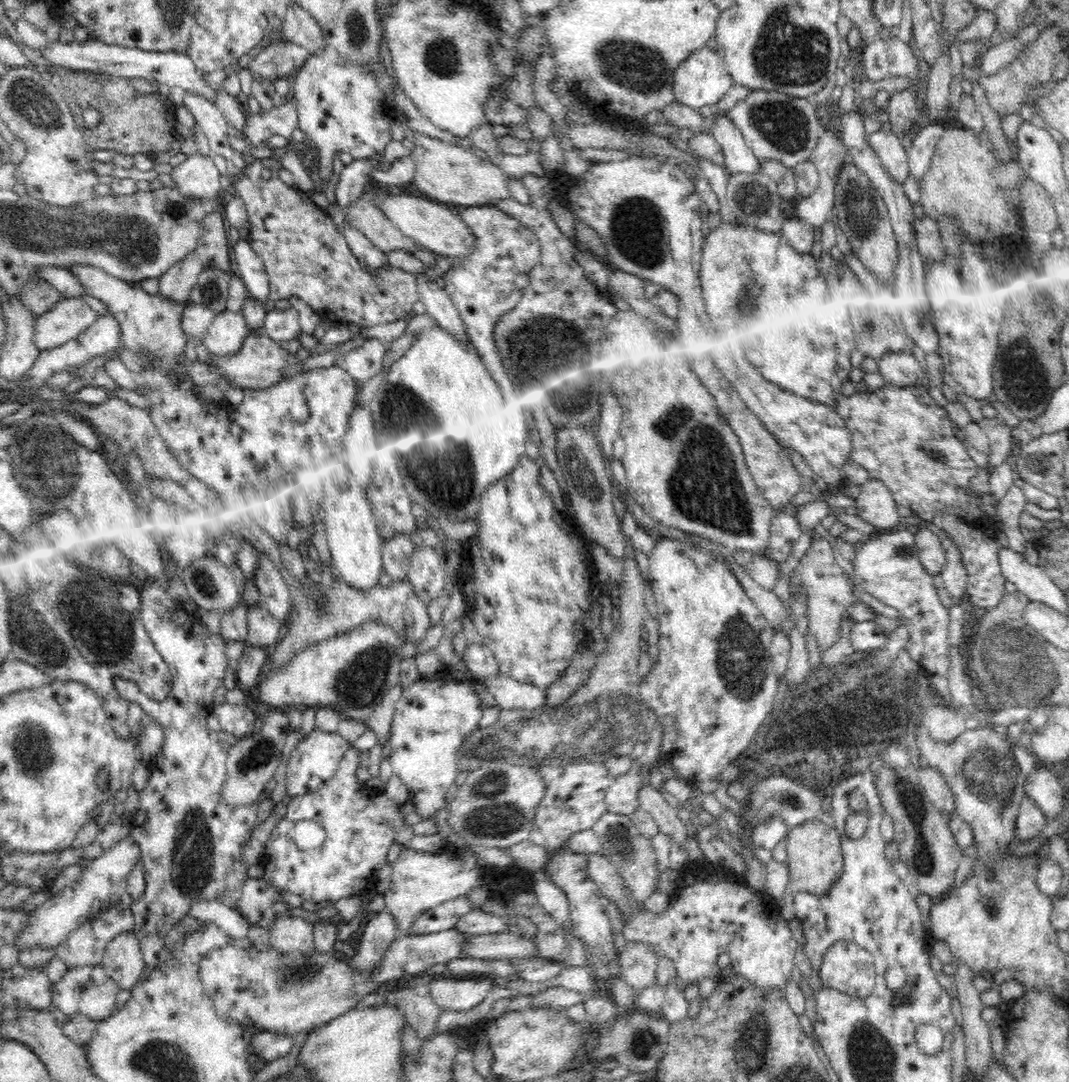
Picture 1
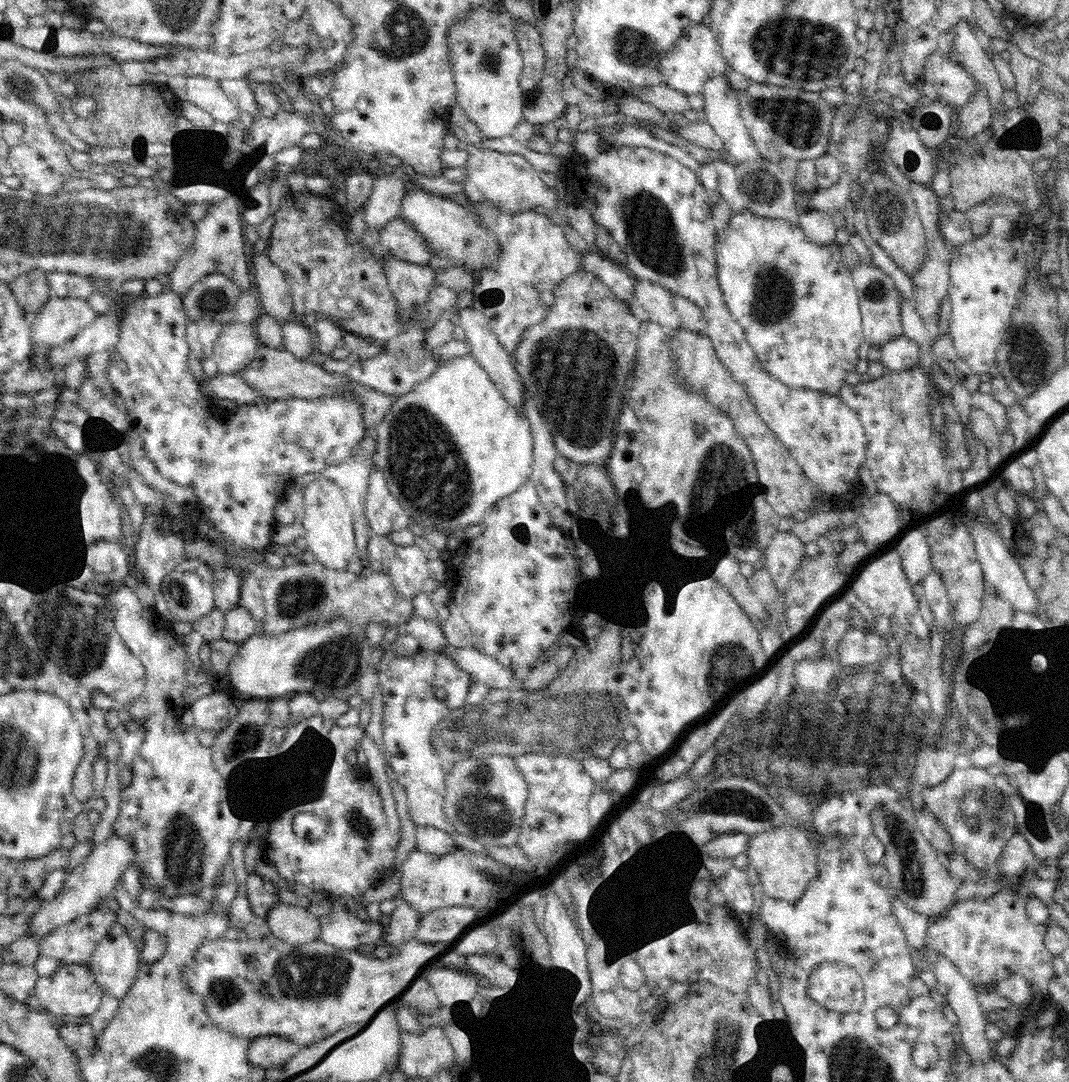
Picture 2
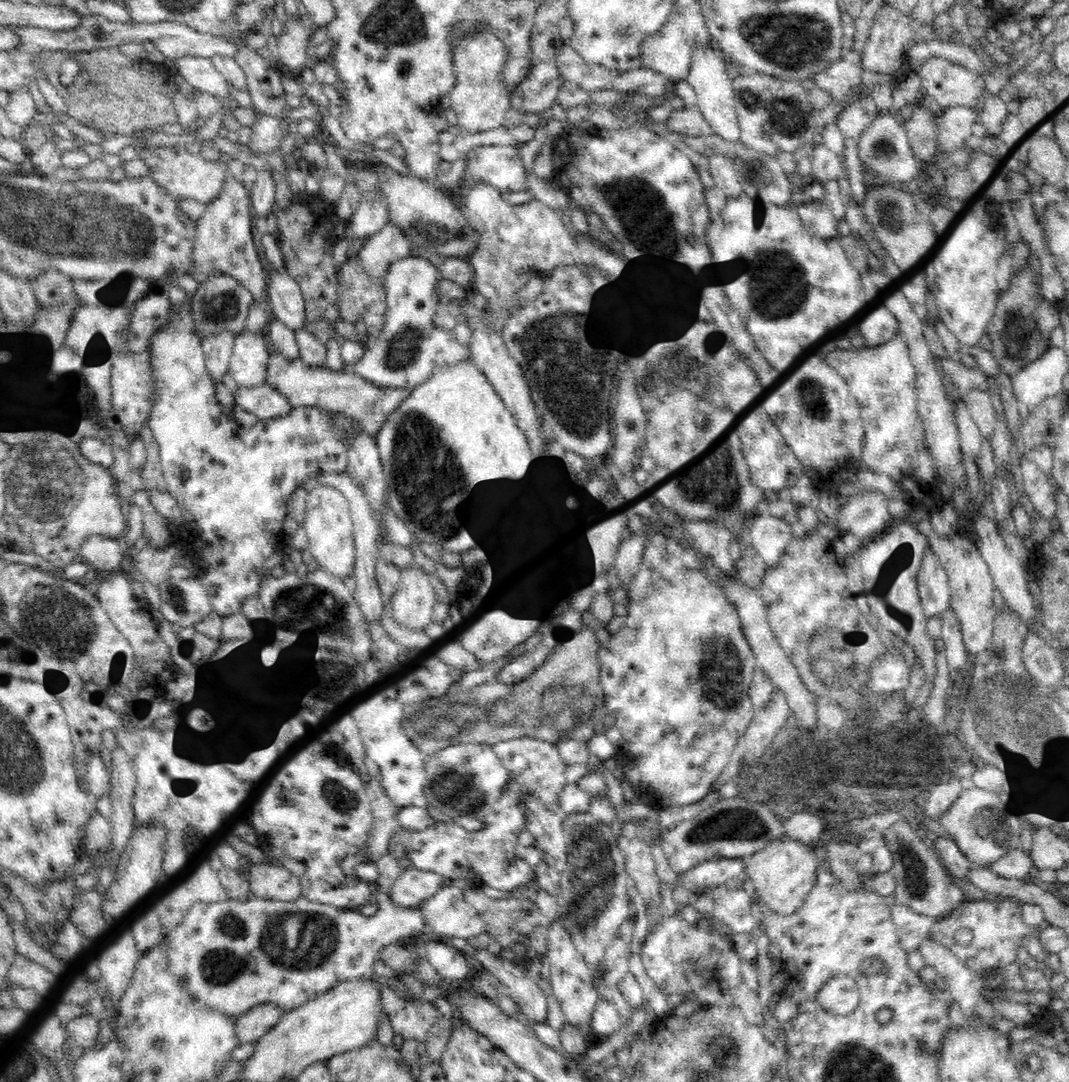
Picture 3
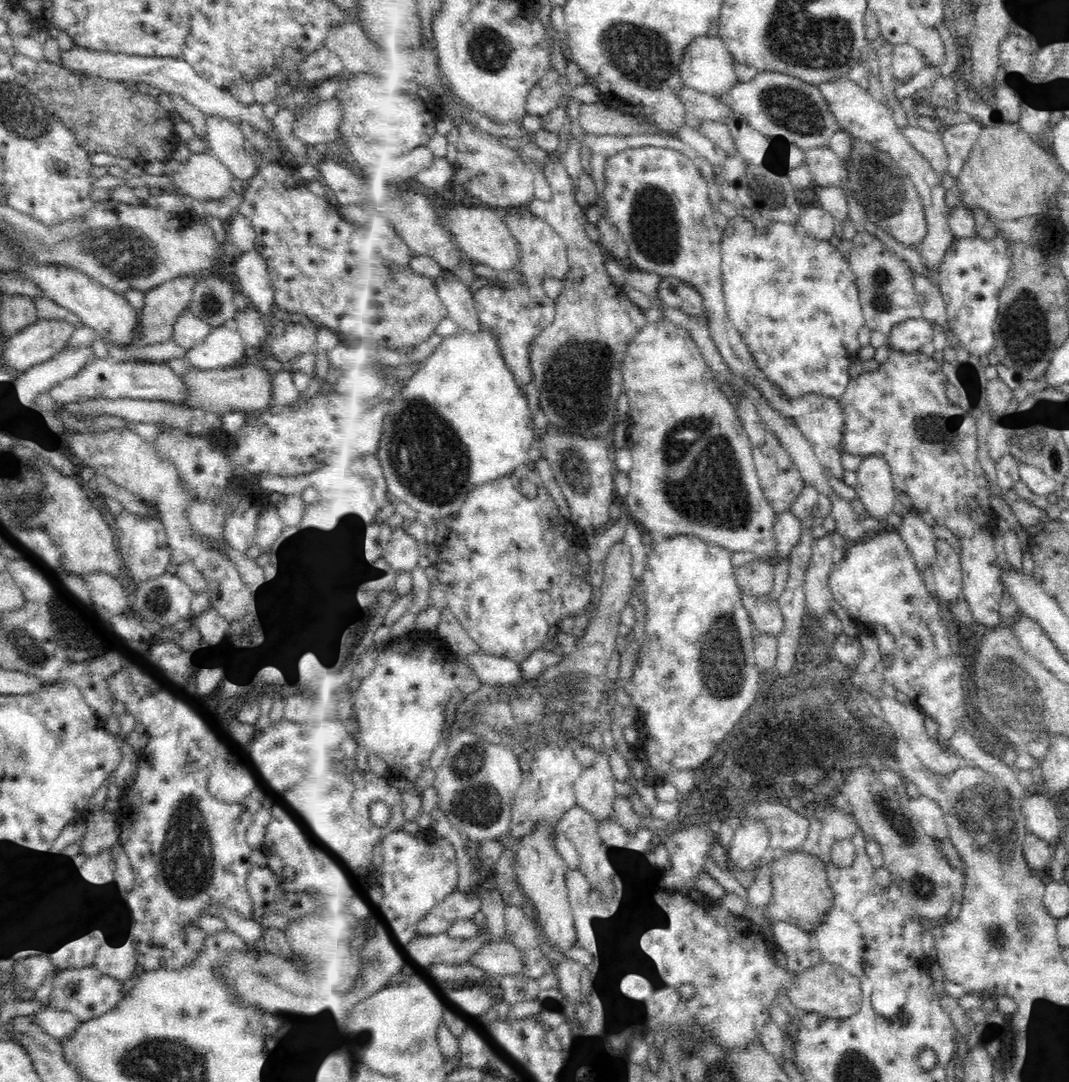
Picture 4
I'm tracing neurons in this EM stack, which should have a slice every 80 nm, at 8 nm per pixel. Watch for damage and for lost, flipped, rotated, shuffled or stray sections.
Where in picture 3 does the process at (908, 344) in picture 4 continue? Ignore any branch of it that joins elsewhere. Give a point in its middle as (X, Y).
(879, 325)

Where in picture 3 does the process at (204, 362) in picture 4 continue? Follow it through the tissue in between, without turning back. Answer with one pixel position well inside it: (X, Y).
(249, 362)

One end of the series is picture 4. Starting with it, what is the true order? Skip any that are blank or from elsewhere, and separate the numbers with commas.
4, 1, 2, 3

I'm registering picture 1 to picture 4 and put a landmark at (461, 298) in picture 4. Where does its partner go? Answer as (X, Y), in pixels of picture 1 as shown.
(432, 287)

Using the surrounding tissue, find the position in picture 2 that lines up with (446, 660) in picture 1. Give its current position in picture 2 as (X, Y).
(427, 638)

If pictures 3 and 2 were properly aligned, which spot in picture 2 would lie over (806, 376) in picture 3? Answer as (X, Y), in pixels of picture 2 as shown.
(819, 409)

